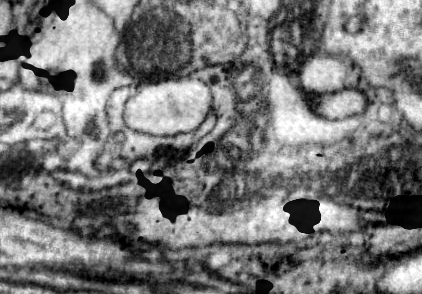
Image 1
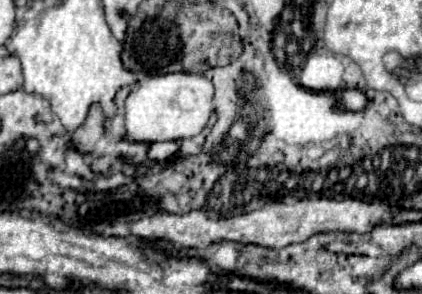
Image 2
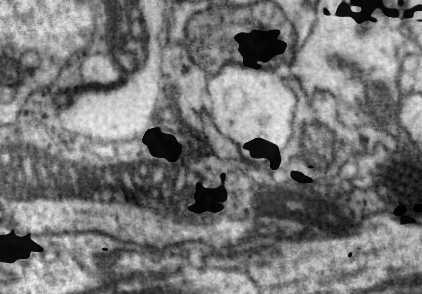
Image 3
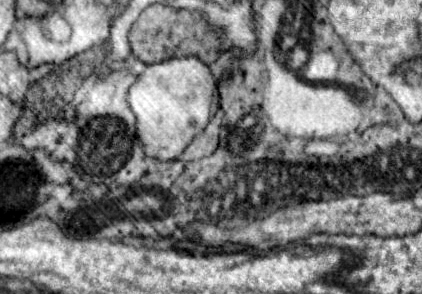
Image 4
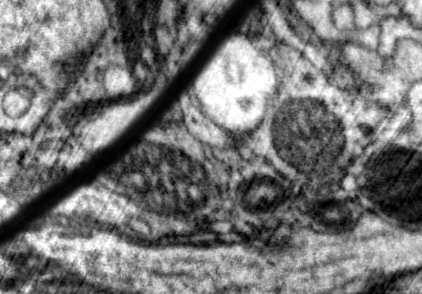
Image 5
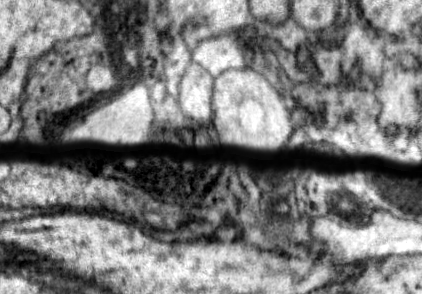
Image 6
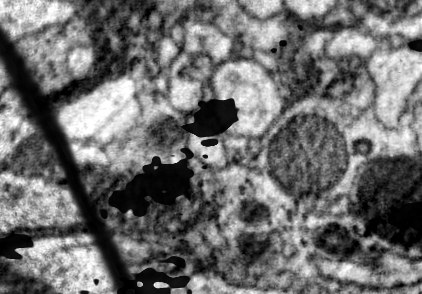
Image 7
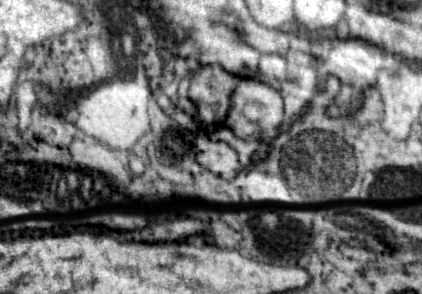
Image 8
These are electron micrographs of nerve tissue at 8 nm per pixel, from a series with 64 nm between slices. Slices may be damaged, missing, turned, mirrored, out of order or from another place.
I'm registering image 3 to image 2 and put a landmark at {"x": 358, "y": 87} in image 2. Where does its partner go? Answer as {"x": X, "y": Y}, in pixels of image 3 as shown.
{"x": 63, "y": 87}

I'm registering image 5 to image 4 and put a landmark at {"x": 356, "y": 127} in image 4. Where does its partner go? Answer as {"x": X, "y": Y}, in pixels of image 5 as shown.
{"x": 84, "y": 147}

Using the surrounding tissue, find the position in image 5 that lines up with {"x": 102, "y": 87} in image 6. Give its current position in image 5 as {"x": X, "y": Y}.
{"x": 121, "y": 85}

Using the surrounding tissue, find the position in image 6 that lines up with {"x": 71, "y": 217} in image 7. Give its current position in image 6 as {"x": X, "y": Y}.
{"x": 52, "y": 198}

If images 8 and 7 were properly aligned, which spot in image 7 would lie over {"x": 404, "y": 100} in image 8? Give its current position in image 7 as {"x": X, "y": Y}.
{"x": 398, "y": 84}

